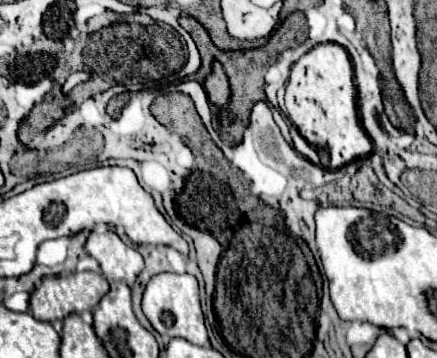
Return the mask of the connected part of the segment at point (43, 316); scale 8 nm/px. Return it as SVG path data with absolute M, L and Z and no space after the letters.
M75 271L67 277L47 277L41 281L41 285L31 293L29 299L29 313L39 321L55 321L63 319L69 313L83 313L93 311L99 303L99 299L107 293L107 281L103 275L93 271Z

